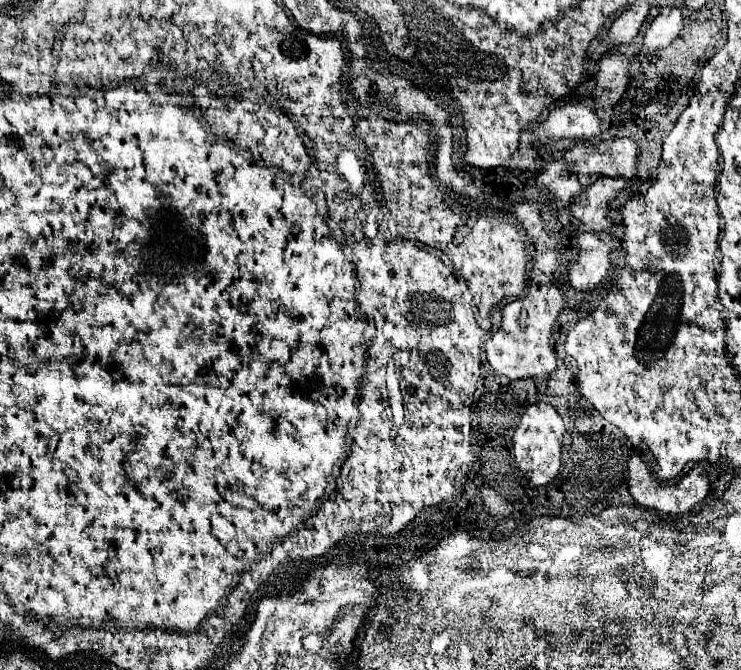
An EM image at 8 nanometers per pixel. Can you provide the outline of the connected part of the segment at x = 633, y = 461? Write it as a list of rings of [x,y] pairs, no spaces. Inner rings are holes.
[[[633,455],[629,459],[629,493],[643,507],[653,507],[667,515],[685,514],[689,513],[699,501],[703,501],[709,495],[709,491],[711,491],[711,485],[705,469],[691,469],[675,483],[661,483],[649,475],[649,469],[641,461],[641,457]]]

